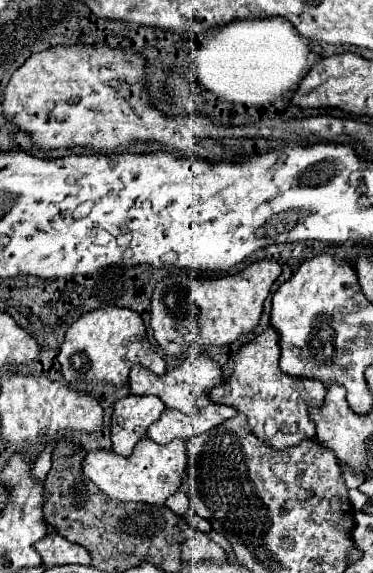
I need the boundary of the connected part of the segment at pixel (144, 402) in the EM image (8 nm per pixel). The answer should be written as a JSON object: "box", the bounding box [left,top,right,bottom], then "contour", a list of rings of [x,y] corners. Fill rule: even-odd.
{"box":[111,395,165,455],"contour":[[[127,395],[117,399],[111,415],[111,443],[119,455],[131,455],[135,443],[147,435],[151,423],[155,423],[165,405],[155,395]]]}

